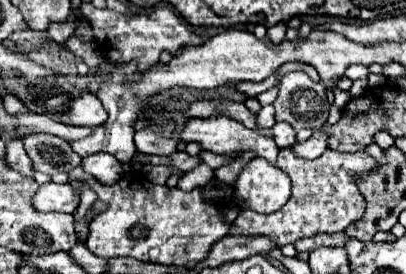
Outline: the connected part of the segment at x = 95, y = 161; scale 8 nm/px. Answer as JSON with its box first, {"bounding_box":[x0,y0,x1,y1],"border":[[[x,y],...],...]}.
{"bounding_box":[83,152,125,184],"border":[[[107,152],[91,154],[89,158],[83,160],[83,166],[87,168],[87,172],[91,172],[91,176],[95,176],[97,180],[103,180],[103,184],[113,184],[125,172],[123,164],[117,162],[117,158]]]}

